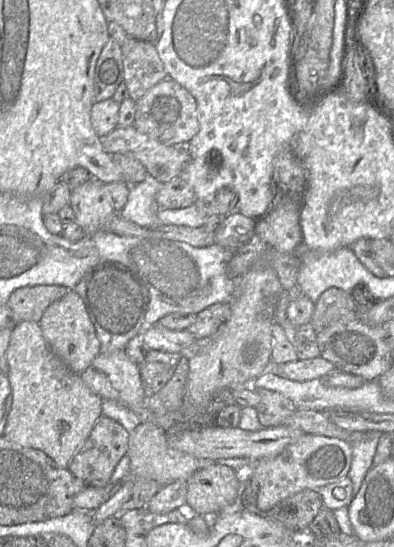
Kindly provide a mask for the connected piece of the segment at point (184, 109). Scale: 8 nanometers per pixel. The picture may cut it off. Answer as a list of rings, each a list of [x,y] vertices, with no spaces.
[[[165,78],[135,102],[134,127],[154,140],[170,146],[187,146],[199,131],[195,98],[176,81]]]

